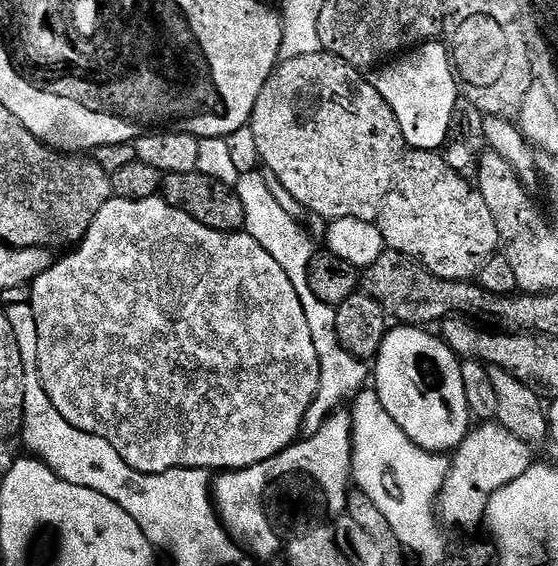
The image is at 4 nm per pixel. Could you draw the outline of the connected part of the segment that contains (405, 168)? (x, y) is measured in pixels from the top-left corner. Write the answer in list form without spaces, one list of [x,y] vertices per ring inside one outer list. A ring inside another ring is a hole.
[[[408,149],[406,153],[404,153],[402,163],[397,171],[395,184],[392,186],[387,199],[383,201],[382,208],[379,209],[377,225],[386,249],[401,252],[405,256],[409,256],[413,260],[420,262],[425,269],[433,272],[433,276],[445,280],[453,280],[454,282],[465,282],[474,279],[476,275],[478,275],[480,268],[482,268],[490,258],[496,257],[497,251],[501,246],[499,233],[497,232],[497,224],[493,220],[493,212],[489,212],[489,204],[485,204],[485,196],[481,196],[478,185],[472,184],[468,179],[462,178],[457,172],[453,172],[453,168],[449,168],[449,164],[443,159],[442,153],[434,150]]]

